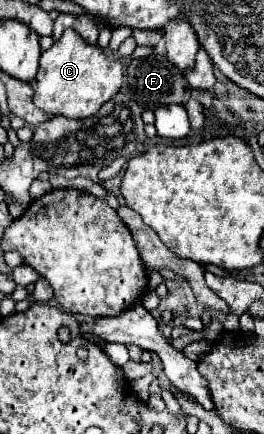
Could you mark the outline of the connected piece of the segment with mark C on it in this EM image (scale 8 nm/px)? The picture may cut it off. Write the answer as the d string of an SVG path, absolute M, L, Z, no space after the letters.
M65 29L61 39L41 53L33 83L33 103L49 115L83 119L97 113L101 105L119 91L121 83L123 63L117 57L105 53L97 45L89 45L77 31Z

